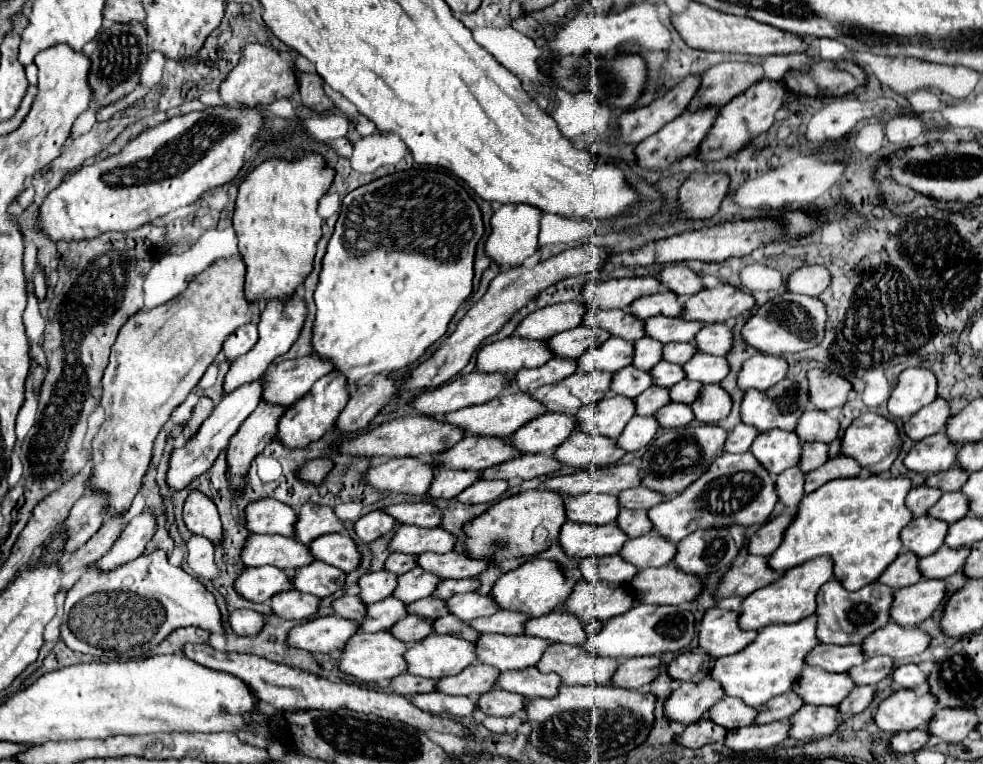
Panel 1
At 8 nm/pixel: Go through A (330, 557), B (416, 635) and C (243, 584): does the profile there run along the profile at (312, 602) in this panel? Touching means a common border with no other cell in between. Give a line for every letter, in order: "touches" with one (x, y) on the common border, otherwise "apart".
A: apart
B: apart
C: touches (280, 593)

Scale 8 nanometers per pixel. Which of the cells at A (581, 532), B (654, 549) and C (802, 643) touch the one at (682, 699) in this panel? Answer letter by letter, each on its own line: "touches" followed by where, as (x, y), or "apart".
A: apart
B: apart
C: touches (719, 683)

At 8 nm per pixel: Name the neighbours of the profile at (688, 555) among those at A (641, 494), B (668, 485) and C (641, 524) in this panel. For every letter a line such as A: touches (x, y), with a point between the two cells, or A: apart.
A: apart
B: apart
C: apart

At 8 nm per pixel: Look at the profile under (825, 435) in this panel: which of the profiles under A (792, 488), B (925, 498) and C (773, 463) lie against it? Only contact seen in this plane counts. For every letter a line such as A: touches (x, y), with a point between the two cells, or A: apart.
A: apart
B: apart
C: touches (798, 436)

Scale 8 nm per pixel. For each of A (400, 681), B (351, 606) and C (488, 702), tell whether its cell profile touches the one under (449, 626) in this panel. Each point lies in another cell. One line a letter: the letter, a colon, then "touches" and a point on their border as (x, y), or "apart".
A: apart
B: apart
C: apart

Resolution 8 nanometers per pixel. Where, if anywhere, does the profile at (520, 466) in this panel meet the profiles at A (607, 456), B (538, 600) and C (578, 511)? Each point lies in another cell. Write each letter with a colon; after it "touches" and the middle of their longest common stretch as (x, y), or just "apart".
A: touches (557, 458)
B: apart
C: apart

